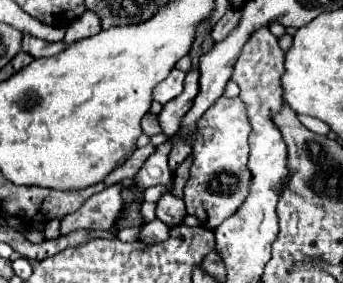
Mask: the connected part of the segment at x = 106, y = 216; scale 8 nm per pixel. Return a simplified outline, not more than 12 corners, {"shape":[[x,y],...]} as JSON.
{"shape":[[122,183],[92,195],[62,217],[60,233],[112,229],[122,209]]}

